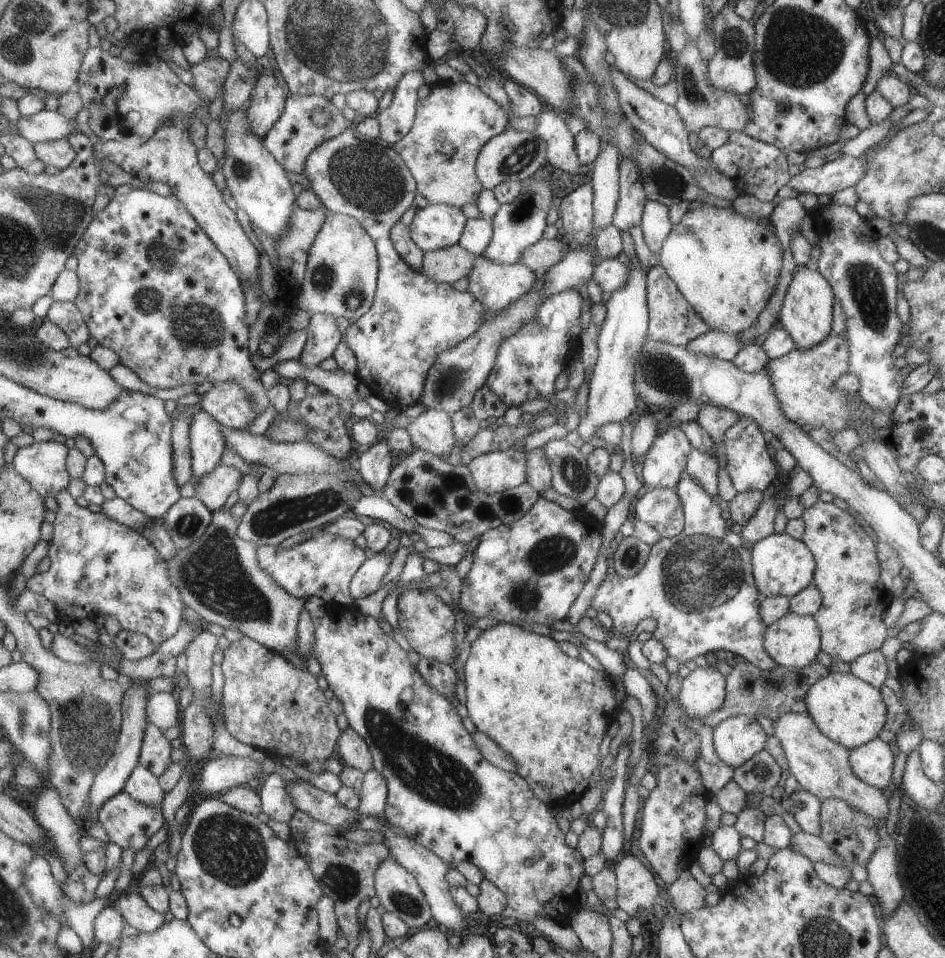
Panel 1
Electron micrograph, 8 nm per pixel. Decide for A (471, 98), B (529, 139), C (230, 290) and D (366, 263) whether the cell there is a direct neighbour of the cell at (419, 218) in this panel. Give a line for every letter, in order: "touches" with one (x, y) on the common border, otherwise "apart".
A: touches (444, 203)
B: apart
C: apart
D: apart

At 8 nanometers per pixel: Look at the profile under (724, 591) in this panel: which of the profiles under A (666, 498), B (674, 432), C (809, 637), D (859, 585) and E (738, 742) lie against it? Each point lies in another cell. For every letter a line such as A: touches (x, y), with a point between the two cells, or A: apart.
A: touches (682, 514)
B: touches (678, 480)
C: touches (764, 649)
D: apart
E: apart

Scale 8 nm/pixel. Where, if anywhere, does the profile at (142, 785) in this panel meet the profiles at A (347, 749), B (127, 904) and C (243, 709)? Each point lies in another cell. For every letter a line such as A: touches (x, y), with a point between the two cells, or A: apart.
A: apart
B: apart
C: apart

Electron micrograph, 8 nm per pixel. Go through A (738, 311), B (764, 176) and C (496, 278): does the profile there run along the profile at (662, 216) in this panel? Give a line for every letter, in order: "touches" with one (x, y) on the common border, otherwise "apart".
A: touches (664, 239)
B: apart
C: apart

